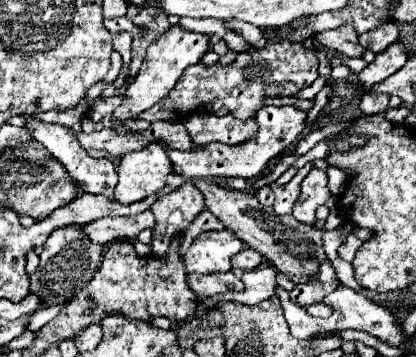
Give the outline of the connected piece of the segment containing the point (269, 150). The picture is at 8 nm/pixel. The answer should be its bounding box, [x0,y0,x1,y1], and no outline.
[166,105,306,179]

